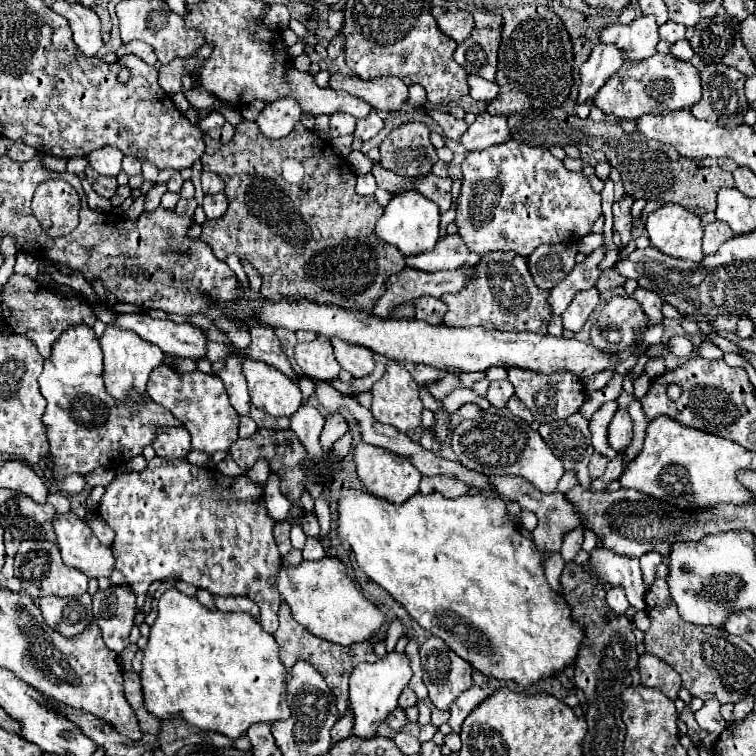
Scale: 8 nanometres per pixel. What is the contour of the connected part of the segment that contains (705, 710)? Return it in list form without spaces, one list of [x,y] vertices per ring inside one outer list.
[[[707,700],[703,704],[703,708],[695,712],[695,720],[697,720],[701,730],[713,732],[713,734],[721,734],[727,728],[727,722],[719,714],[719,706],[721,704],[717,700]]]

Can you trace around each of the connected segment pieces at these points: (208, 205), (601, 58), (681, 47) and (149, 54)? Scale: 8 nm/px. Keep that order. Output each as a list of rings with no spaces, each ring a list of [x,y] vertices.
[[[223,192],[219,194],[207,194],[203,198],[203,210],[207,214],[207,218],[219,218],[225,214],[227,210],[227,198]]]
[[[597,44],[589,56],[589,60],[581,66],[581,86],[575,104],[585,104],[607,80],[613,76],[623,64],[627,56],[613,44]]]
[[[683,38],[683,40],[677,40],[675,44],[671,44],[669,46],[669,54],[671,56],[675,56],[677,60],[683,60],[683,62],[689,62],[691,58],[693,58],[693,50],[691,50],[691,46],[689,46],[689,42]]]
[[[138,40],[131,41],[127,44],[122,44],[116,52],[118,58],[121,58],[127,54],[138,55],[151,66],[154,66],[158,60],[152,47]]]

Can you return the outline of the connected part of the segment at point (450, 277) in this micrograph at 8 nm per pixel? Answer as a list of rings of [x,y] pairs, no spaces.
[[[469,264],[447,272],[423,272],[407,266],[399,274],[389,276],[387,292],[375,304],[373,314],[387,318],[395,306],[415,300],[419,296],[441,298],[447,292],[459,292],[465,286],[469,272],[471,272]]]

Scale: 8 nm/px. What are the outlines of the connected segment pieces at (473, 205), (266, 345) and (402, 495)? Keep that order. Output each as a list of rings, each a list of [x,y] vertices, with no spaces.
[[[509,140],[485,150],[469,152],[461,164],[463,186],[457,200],[457,218],[461,238],[475,254],[493,250],[513,250],[521,256],[529,256],[541,244],[571,242],[589,234],[595,220],[601,216],[601,194],[595,192],[583,172],[571,172],[563,160],[557,160],[547,148],[533,148]]]
[[[251,324],[251,346],[247,350],[249,356],[253,356],[255,360],[261,360],[265,364],[271,364],[271,366],[277,366],[279,364],[279,370],[285,374],[285,376],[291,376],[291,380],[299,382],[301,378],[305,376],[299,376],[293,366],[289,364],[283,348],[279,346],[279,340],[275,336],[275,332],[271,328],[263,328],[263,326],[257,326],[257,324]]]
[[[359,442],[353,448],[353,460],[357,466],[359,480],[365,484],[365,488],[371,494],[375,494],[379,498],[387,498],[389,502],[401,504],[419,490],[419,482],[423,476],[409,460],[405,460],[405,456],[397,456],[385,448],[379,448],[379,446],[373,446],[367,442]]]

